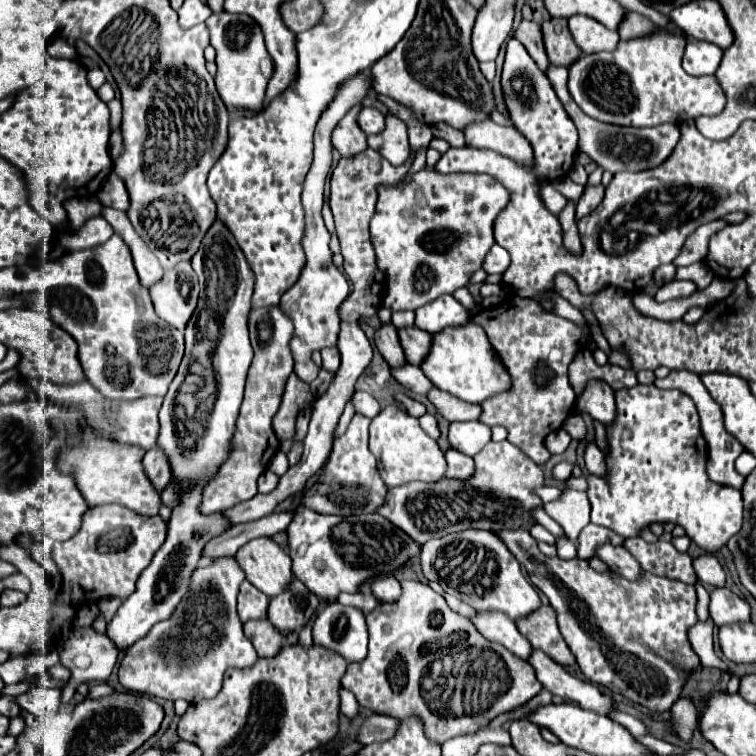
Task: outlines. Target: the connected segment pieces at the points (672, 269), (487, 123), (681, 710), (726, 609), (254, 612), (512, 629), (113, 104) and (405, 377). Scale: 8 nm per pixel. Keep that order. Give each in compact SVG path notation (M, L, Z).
M664 264L664 266L656 268L654 278L656 278L656 282L670 282L670 280L674 280L674 274L676 274L676 266L674 264Z
M484 120L484 124L472 124L468 132L464 132L466 144L474 148L490 148L508 156L524 166L534 166L534 152L524 134L516 128L494 124L492 120Z
M680 698L674 706L672 706L672 728L680 734L682 740L690 740L692 738L692 730L696 726L696 706L692 702L692 698Z
M716 588L710 594L710 616L716 626L750 622L750 606L728 588Z
M246 580L242 582L240 594L238 594L238 616L242 622L266 620L268 604L270 604L268 596L264 596L260 590L252 588L252 584L248 584Z
M478 612L478 616L472 618L472 622L476 624L476 628L480 630L482 636L486 636L492 642L502 644L518 658L526 660L530 656L530 652L532 652L530 642L518 632L516 622L508 620L508 616L504 616L502 612L486 612L486 614Z
M114 98L108 102L108 110L110 110L110 132L116 132L122 124L122 106L120 100Z
M406 364L404 368L392 368L392 374L394 378L408 390L416 392L416 394L422 394L426 396L430 390L432 390L432 382L424 376L424 372L420 372L418 366L412 366L412 364Z

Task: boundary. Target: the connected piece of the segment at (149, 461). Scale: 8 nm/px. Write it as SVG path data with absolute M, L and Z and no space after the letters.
M152 448L146 452L144 460L142 460L144 472L150 478L150 482L154 484L156 492L162 494L162 490L168 486L170 482L170 468L168 468L168 460L164 456L164 452L160 452L158 448Z

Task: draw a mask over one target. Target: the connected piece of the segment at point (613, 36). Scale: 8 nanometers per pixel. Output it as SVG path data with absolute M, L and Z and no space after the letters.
M572 16L568 18L568 26L574 36L574 42L580 46L584 54L616 50L620 42L618 32L604 28L604 24L600 24L598 20L592 20L590 16Z

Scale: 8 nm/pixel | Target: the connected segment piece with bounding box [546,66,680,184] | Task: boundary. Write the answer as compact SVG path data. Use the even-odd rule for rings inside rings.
M550 66L546 76L550 78L560 102L564 104L568 116L574 120L578 134L580 134L580 142L578 148L582 152L586 152L592 162L596 162L600 168L596 168L590 178L588 184L600 184L602 180L602 172L608 170L612 174L628 170L628 172L640 172L640 170L648 170L648 168L656 168L658 164L662 164L672 148L676 146L680 139L680 130L678 124L661 124L652 126L652 128L628 128L628 126L614 126L614 124L604 124L596 118L590 118L588 114L580 112L580 106L572 100L570 92L568 92L568 68L562 66ZM604 168L604 170L602 170Z

